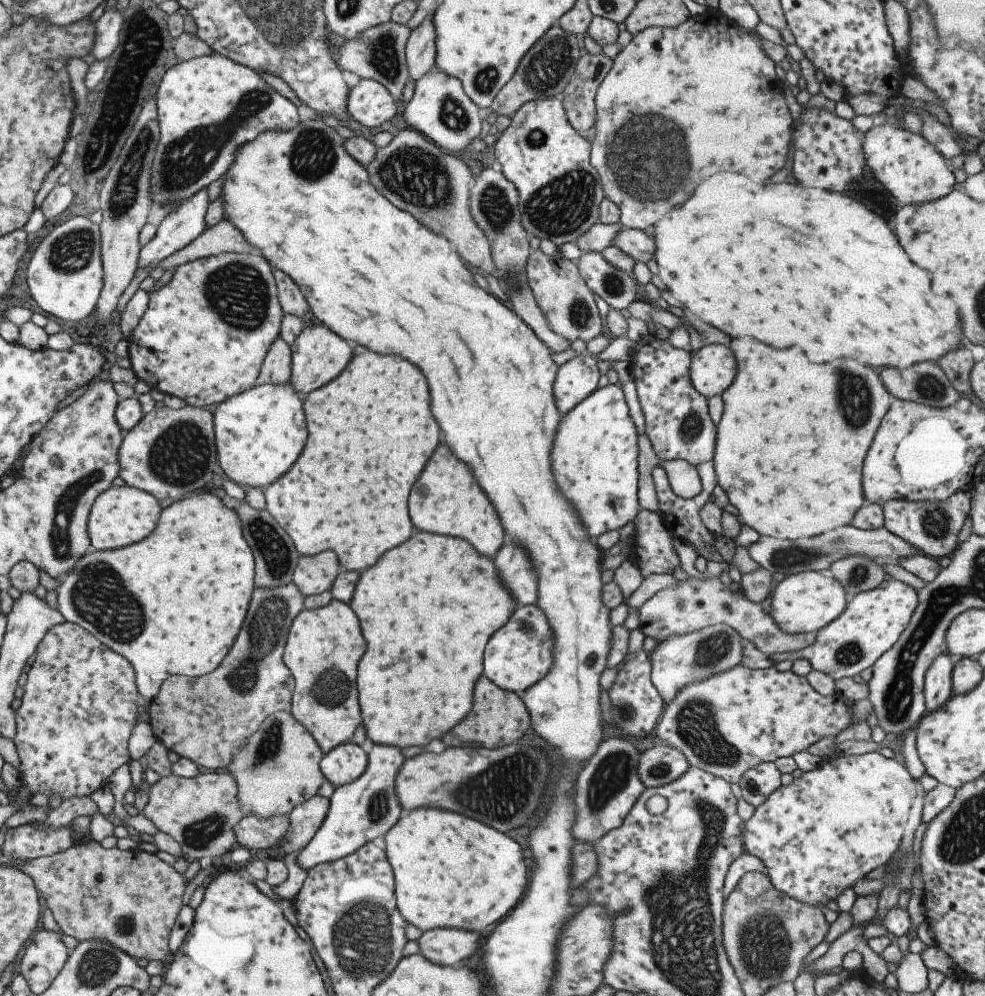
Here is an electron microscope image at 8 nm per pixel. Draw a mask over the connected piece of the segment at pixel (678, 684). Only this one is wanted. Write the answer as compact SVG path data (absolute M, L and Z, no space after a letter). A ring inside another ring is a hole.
M719 623L682 635L667 636L650 653L650 680L664 704L669 704L681 688L705 680L715 672L729 670L740 662L743 639L726 624Z

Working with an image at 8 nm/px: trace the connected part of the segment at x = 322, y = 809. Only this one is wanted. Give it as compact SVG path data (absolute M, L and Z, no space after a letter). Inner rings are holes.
M316 793L309 800L292 808L287 815L289 818L289 830L285 832L287 836L269 856L282 857L291 852L299 852L321 826L328 808L328 799Z

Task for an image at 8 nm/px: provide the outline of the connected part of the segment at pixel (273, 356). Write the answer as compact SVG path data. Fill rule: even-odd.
M281 338L271 344L265 358L262 360L257 380L254 386L262 384L287 384L291 368L291 349Z

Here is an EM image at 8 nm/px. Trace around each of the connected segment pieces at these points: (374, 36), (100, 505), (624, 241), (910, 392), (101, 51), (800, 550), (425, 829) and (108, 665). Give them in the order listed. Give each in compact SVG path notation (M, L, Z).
M393 21L363 30L355 38L344 40L343 44L339 46L336 64L342 70L353 72L361 79L371 79L378 82L396 101L401 98L403 86L408 79L404 46L409 33L409 28L406 25L395 24Z
M127 485L109 487L97 495L88 514L86 531L90 545L96 551L107 551L123 548L143 540L153 532L160 509L157 499L138 488Z
M623 227L615 234L611 244L637 262L646 263L654 259L653 238L647 236L642 230Z
M934 362L911 364L905 372L883 368L879 376L893 399L916 402L929 408L947 408L960 399L960 394Z
M115 6L109 7L108 10L98 11L96 14L97 21L93 28L93 46L89 54L95 62L109 58L110 54L119 44L119 28L121 28L121 12Z
M851 525L839 527L815 536L803 537L795 540L776 539L770 536L759 535L759 540L746 548L749 558L765 568L770 573L789 576L800 572L828 572L829 566L847 556L865 556L871 560L880 561L883 558L891 558L899 565L903 558L911 558L915 554L925 556L923 552L915 550L911 544L907 544L901 538L885 530L885 527L877 530L856 529Z
M413 808L399 817L385 832L383 840L385 860L389 862L393 873L397 910L406 924L421 931L453 928L481 932L505 916L523 894L527 876L521 848L509 836L477 820L469 820L445 810Z
M64 621L63 624L52 626L41 639L41 642L37 644L33 656L33 663L29 665L27 670L26 681L22 686L23 695L20 699L20 705L14 712L14 727L15 736L12 741L15 745L17 752L18 767L15 767L19 774L19 781L21 786L25 786L29 790L31 796L33 794L43 794L46 798L49 798L51 794L58 795L61 800L67 800L67 798L85 798L95 792L97 788L101 788L106 785L106 782L111 774L115 772L116 768L119 768L121 764L129 762L128 755L128 740L137 721L137 708L139 704L139 694L137 687L135 686L135 673L133 668L129 664L128 660L125 660L123 656L119 656L113 650L109 650L106 646L103 646L96 638L93 638L89 632L85 632L82 628Z

